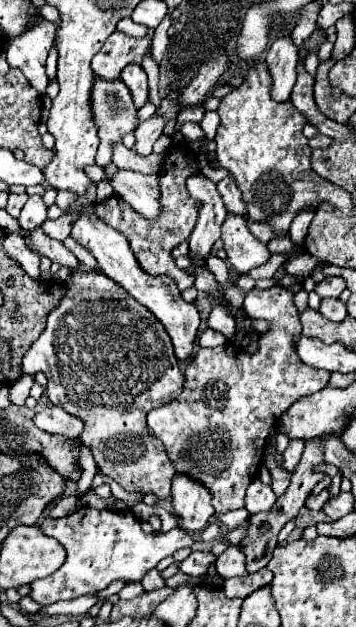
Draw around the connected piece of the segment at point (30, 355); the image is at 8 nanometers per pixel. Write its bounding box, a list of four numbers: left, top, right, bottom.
[22,228,184,500]

